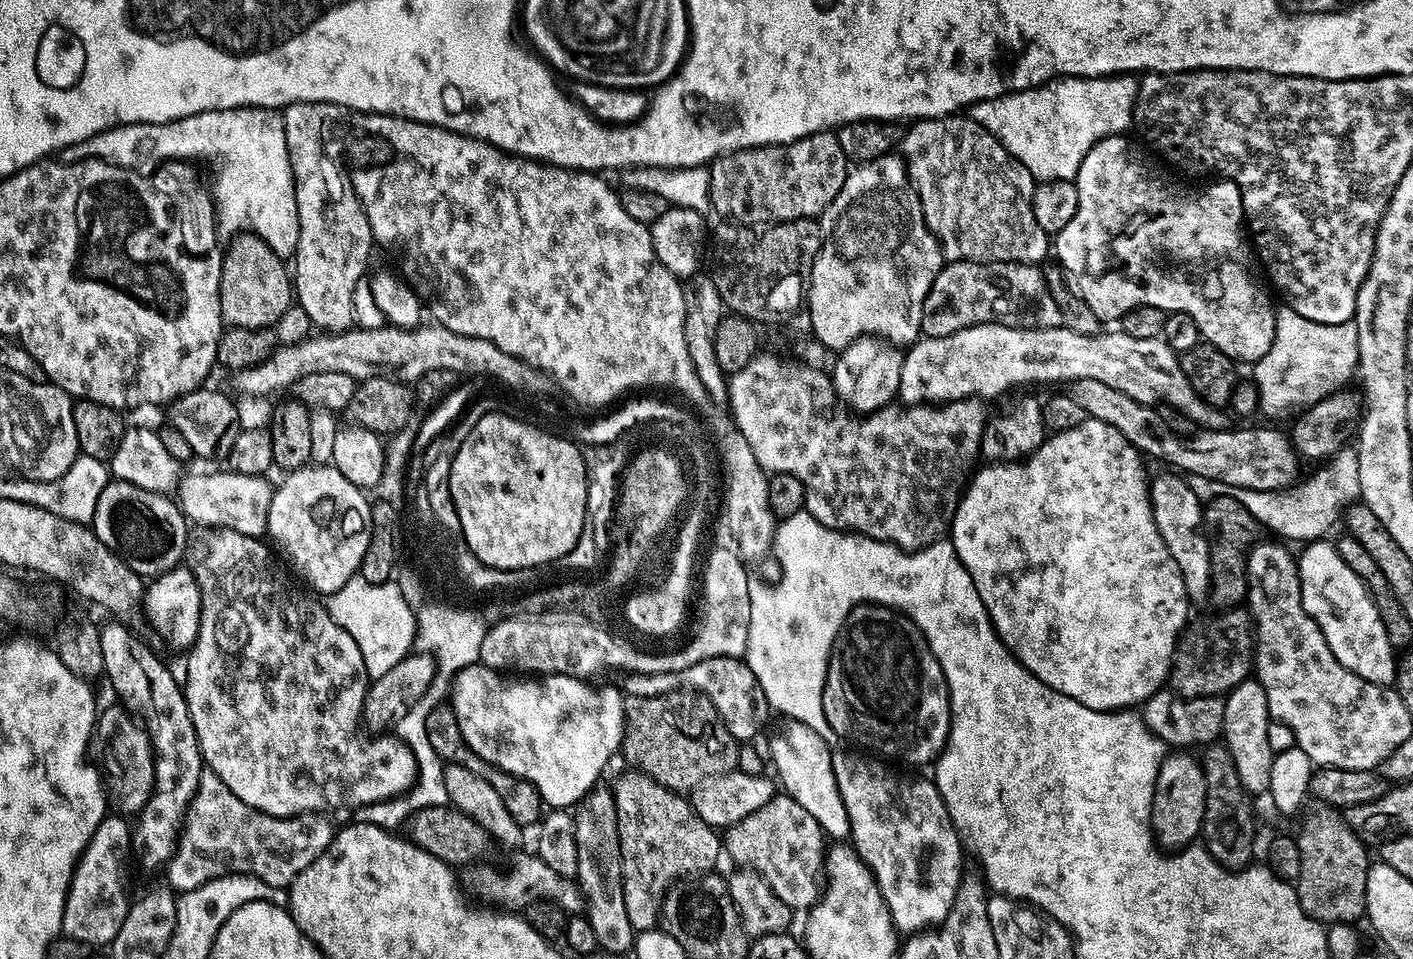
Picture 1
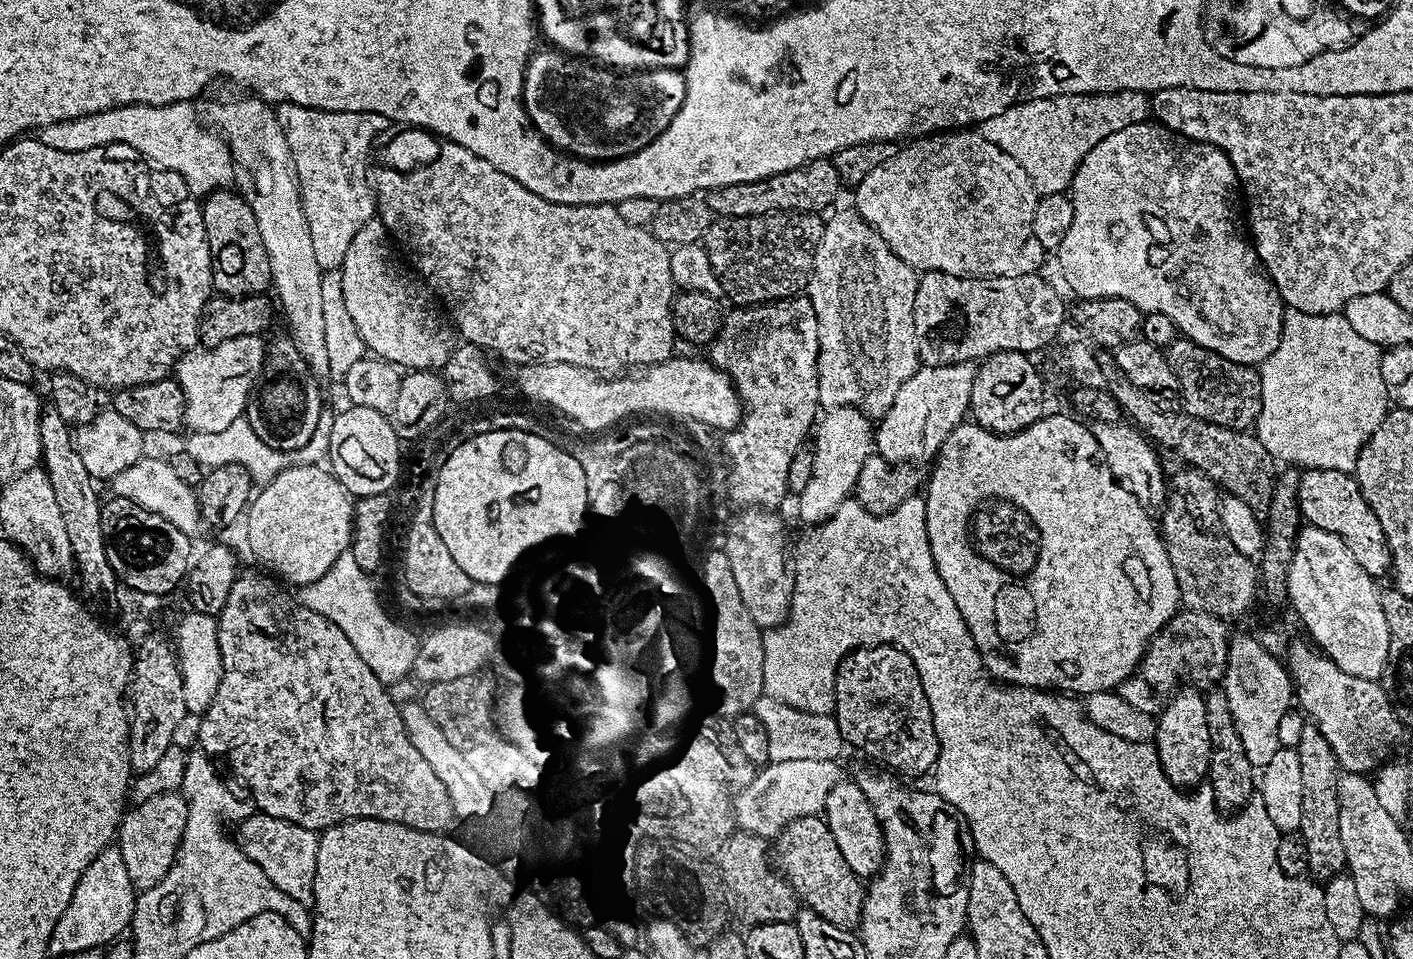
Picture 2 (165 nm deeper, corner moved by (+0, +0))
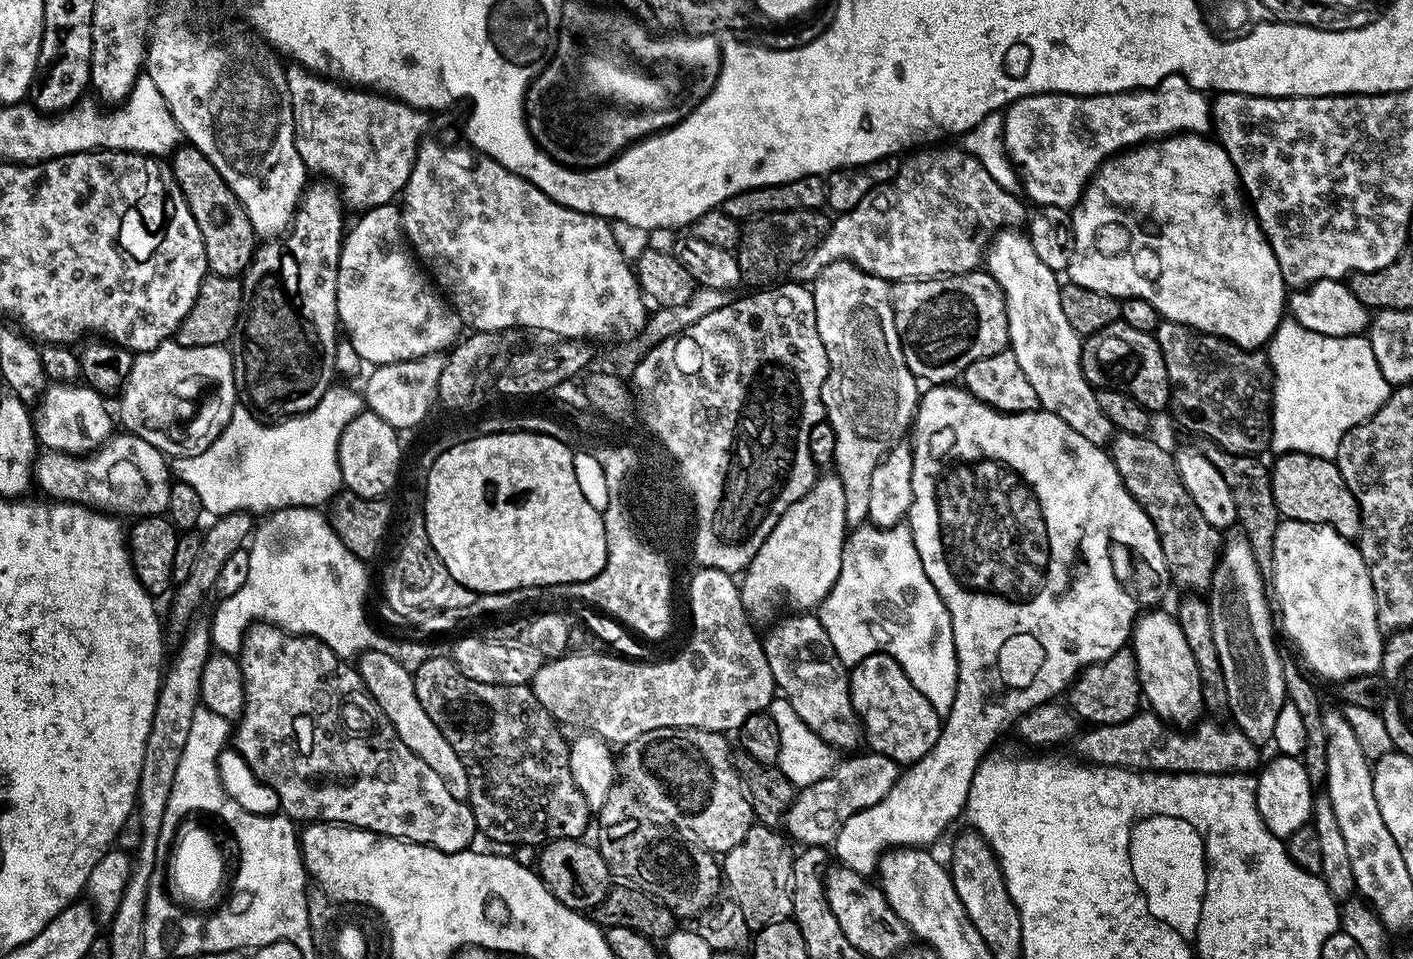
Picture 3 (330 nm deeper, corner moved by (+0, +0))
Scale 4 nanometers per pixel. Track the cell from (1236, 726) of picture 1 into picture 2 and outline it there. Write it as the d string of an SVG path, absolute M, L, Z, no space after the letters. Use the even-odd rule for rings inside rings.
M1233 635L1228 642L1228 665L1224 668L1222 691L1226 694L1226 702L1230 702L1230 714L1234 714L1234 726L1238 728L1238 738L1242 738L1242 750L1246 750L1246 758L1250 758L1253 769L1263 770L1281 748L1278 742L1278 722L1282 714L1290 711L1294 704L1294 689L1287 667L1281 657L1268 653L1255 635Z

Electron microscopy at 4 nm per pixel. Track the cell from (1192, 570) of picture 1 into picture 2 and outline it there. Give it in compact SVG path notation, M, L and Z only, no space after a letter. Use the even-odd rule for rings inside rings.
M1128 422L1093 423L1091 429L1096 435L1100 455L1112 471L1116 482L1121 484L1127 492L1134 494L1134 498L1138 498L1138 502L1148 513L1155 513L1155 508L1156 511L1163 509L1164 505L1168 503L1170 480L1167 475L1164 477L1164 468L1160 465L1159 458L1156 457L1157 449L1150 443L1149 438L1140 428Z

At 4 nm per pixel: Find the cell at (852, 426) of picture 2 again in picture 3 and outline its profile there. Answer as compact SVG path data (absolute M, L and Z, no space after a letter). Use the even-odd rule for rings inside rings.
M821 475L801 500L794 502L770 530L766 542L754 554L739 581L744 611L753 621L766 620L776 612L784 596L796 610L815 609L830 594L842 570L846 531L846 494L839 476Z

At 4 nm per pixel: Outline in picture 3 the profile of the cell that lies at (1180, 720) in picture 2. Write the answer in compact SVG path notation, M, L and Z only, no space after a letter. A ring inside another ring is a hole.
M1145 611L1132 629L1130 647L1136 659L1140 690L1147 707L1161 720L1173 726L1192 726L1205 711L1198 666L1175 615L1171 611L1160 611Z

